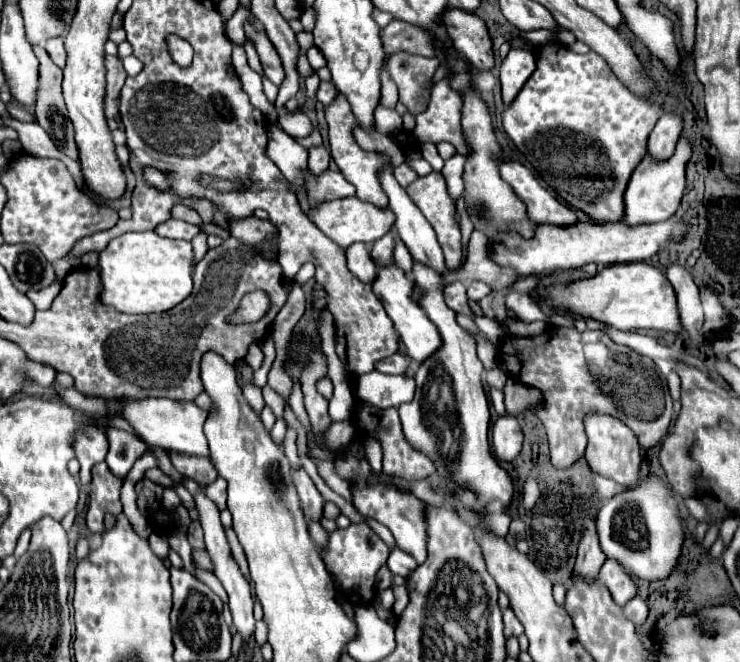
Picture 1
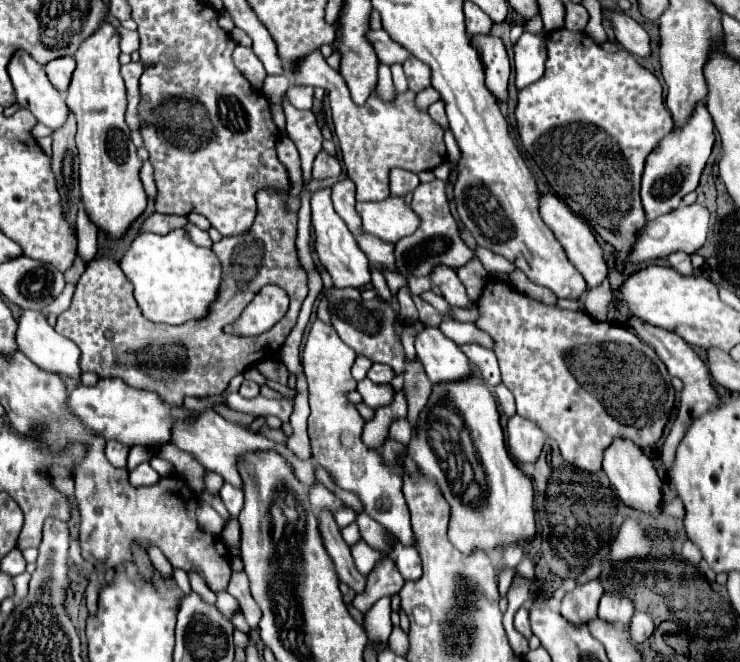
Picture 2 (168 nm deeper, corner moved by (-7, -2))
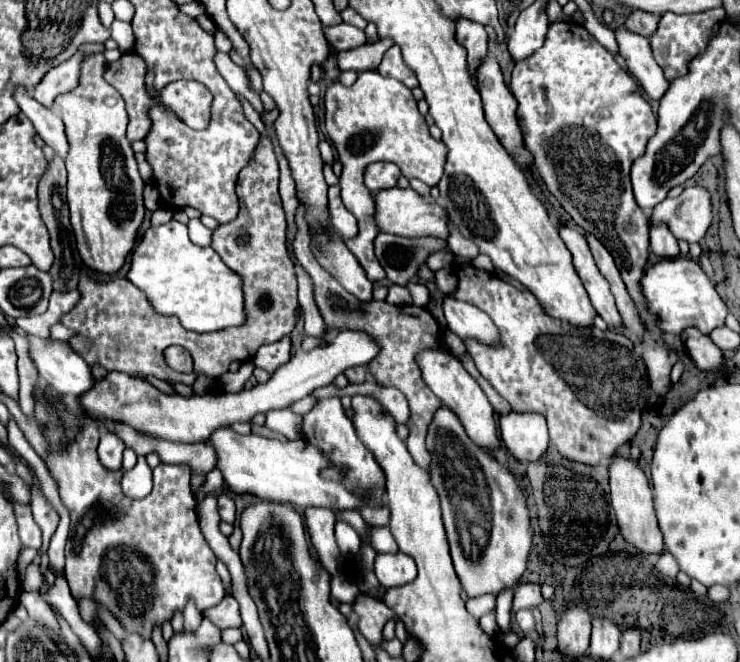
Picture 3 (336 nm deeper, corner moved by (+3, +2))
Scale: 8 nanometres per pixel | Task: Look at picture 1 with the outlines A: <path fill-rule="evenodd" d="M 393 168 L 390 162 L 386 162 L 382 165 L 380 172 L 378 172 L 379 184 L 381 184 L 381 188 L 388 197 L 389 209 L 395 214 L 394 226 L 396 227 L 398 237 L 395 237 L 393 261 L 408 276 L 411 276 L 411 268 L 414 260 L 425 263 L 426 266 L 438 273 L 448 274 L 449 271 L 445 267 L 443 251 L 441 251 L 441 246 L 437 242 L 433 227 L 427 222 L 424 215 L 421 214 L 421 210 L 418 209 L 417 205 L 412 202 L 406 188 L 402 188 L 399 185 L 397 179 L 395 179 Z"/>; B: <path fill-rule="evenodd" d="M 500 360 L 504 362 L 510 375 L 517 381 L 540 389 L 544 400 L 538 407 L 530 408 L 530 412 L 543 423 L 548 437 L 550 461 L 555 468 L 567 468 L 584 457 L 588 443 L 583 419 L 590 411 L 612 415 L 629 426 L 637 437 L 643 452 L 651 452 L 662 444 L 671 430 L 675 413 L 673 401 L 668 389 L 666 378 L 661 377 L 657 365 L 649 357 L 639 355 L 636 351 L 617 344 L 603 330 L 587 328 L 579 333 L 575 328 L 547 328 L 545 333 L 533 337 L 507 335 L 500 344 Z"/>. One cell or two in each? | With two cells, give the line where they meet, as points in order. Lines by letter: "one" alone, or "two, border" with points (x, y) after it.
A: two, border (398, 235), (406, 247), (414, 259)
B: one

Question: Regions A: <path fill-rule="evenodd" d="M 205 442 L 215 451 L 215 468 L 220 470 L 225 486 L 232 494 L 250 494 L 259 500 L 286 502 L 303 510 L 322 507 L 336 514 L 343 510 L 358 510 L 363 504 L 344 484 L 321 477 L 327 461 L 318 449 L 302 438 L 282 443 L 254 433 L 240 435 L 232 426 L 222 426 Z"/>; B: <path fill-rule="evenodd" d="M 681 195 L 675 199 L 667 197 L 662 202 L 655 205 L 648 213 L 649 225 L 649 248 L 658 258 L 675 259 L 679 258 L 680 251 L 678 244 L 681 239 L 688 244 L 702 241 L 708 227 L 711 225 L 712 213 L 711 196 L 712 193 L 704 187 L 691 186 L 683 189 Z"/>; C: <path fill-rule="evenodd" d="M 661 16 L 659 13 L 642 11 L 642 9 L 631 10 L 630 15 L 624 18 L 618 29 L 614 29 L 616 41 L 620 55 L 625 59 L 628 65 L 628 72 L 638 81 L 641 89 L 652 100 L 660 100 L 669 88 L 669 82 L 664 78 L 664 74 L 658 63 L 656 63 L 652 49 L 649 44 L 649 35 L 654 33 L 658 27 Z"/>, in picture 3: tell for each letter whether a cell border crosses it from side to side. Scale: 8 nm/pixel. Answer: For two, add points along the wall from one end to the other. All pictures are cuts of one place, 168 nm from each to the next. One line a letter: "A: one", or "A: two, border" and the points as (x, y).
A: one
B: two, border (651, 226), (663, 224), (678, 240)
C: two, border (621, 25), (635, 32), (648, 38)

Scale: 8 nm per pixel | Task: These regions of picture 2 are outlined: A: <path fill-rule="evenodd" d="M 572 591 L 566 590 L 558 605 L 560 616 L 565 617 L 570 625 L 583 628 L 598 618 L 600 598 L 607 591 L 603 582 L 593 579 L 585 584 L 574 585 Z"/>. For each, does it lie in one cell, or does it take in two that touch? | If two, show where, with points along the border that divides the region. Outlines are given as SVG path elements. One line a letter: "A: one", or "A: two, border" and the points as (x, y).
A: one

